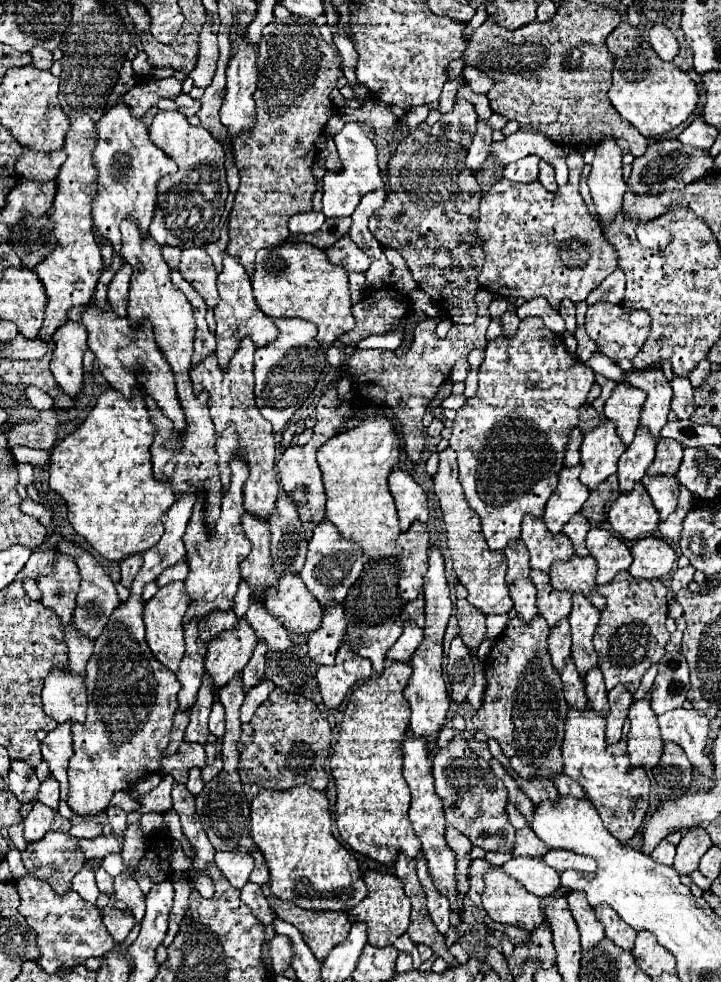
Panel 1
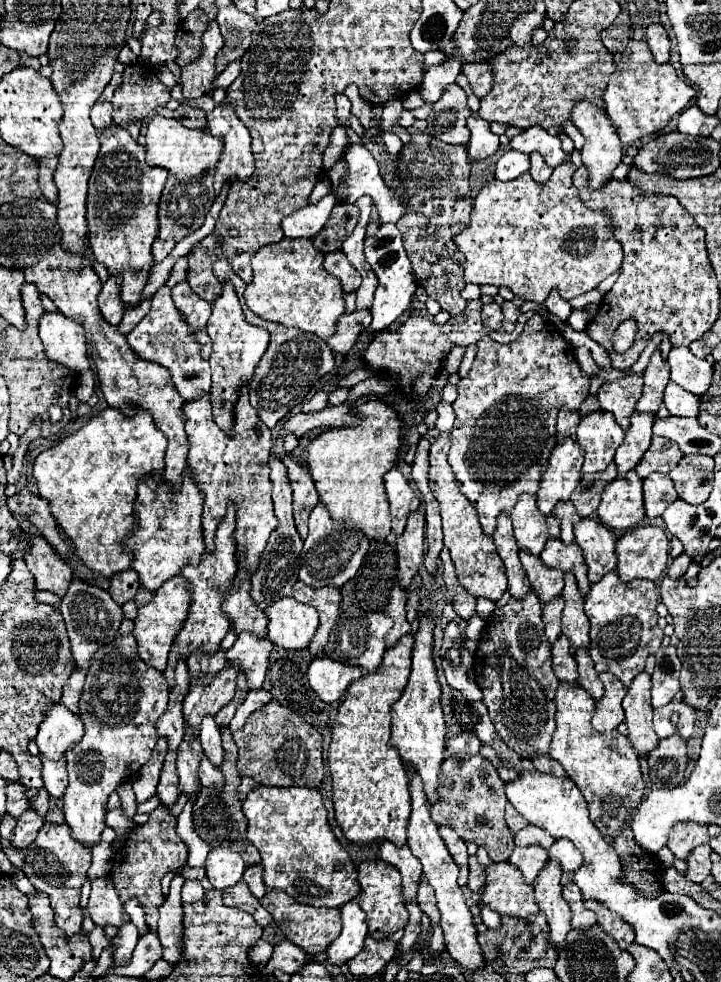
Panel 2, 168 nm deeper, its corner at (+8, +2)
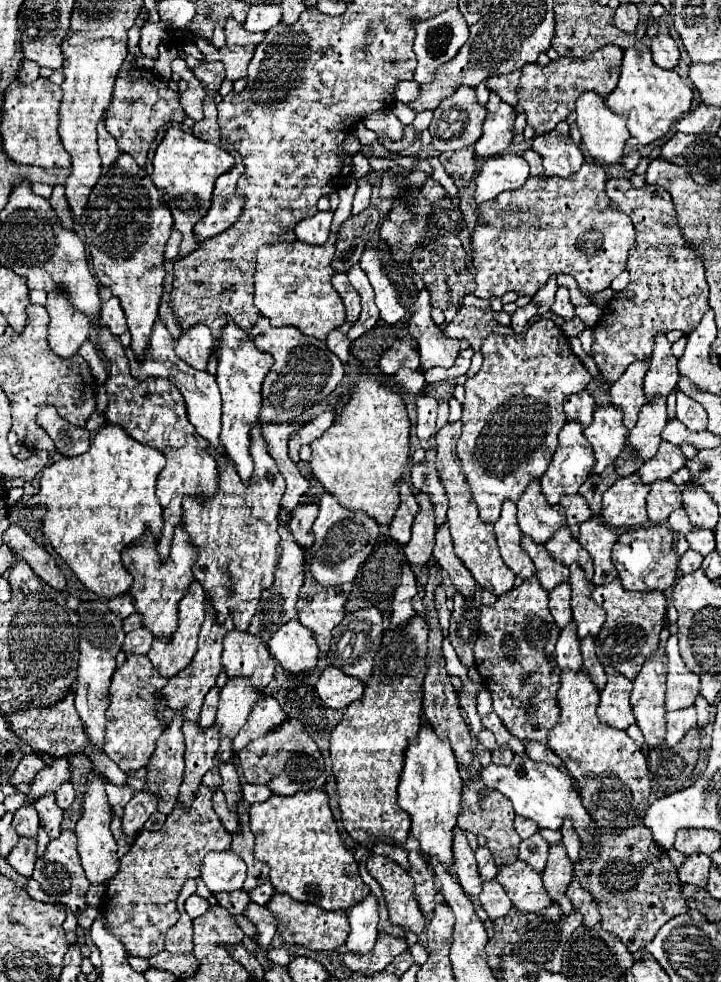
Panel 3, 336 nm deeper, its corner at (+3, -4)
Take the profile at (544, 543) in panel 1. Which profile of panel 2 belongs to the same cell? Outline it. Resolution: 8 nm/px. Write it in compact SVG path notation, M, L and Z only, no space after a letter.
M520 494L520 500L512 508L514 536L520 548L528 548L538 556L548 538L558 538L560 522L554 514L546 516L536 506L534 494Z

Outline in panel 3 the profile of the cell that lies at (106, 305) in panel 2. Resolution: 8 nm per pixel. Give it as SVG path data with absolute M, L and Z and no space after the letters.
M113 296L109 298L103 306L101 306L101 320L103 326L107 326L115 336L121 336L123 332L127 332L127 320L121 308L121 302Z

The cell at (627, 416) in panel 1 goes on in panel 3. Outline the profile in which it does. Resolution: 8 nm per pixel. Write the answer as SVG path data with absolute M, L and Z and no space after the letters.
M633 362L625 374L611 386L611 404L623 410L623 424L631 430L637 422L639 408L647 402L643 392L643 378L647 374L647 362Z

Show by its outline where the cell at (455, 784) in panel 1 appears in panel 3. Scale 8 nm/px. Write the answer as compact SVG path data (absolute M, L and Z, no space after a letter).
M471 768L469 770L471 776L463 786L461 792L461 814L457 816L457 830L461 832L473 832L475 836L485 836L487 838L487 848L493 854L493 860L497 866L505 866L505 864L513 864L517 860L519 854L519 844L521 838L513 828L513 806L509 804L507 796L501 796L501 792L489 792L489 788L485 788L485 784L481 784L481 774L479 770Z

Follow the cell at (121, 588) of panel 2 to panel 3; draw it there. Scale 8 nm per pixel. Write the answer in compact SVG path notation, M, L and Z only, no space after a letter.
M129 592L111 598L111 600L107 602L107 606L109 606L117 616L121 616L121 618L127 618L129 614L135 612L135 608L133 608L133 598L129 596Z

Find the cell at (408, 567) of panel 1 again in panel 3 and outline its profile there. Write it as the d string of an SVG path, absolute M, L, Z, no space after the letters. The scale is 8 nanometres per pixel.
M419 492L417 494L417 504L419 512L413 522L413 536L409 544L405 544L405 556L409 566L413 568L413 574L419 576L421 568L429 562L433 554L433 544L435 544L435 516L433 516L433 504L427 494Z

